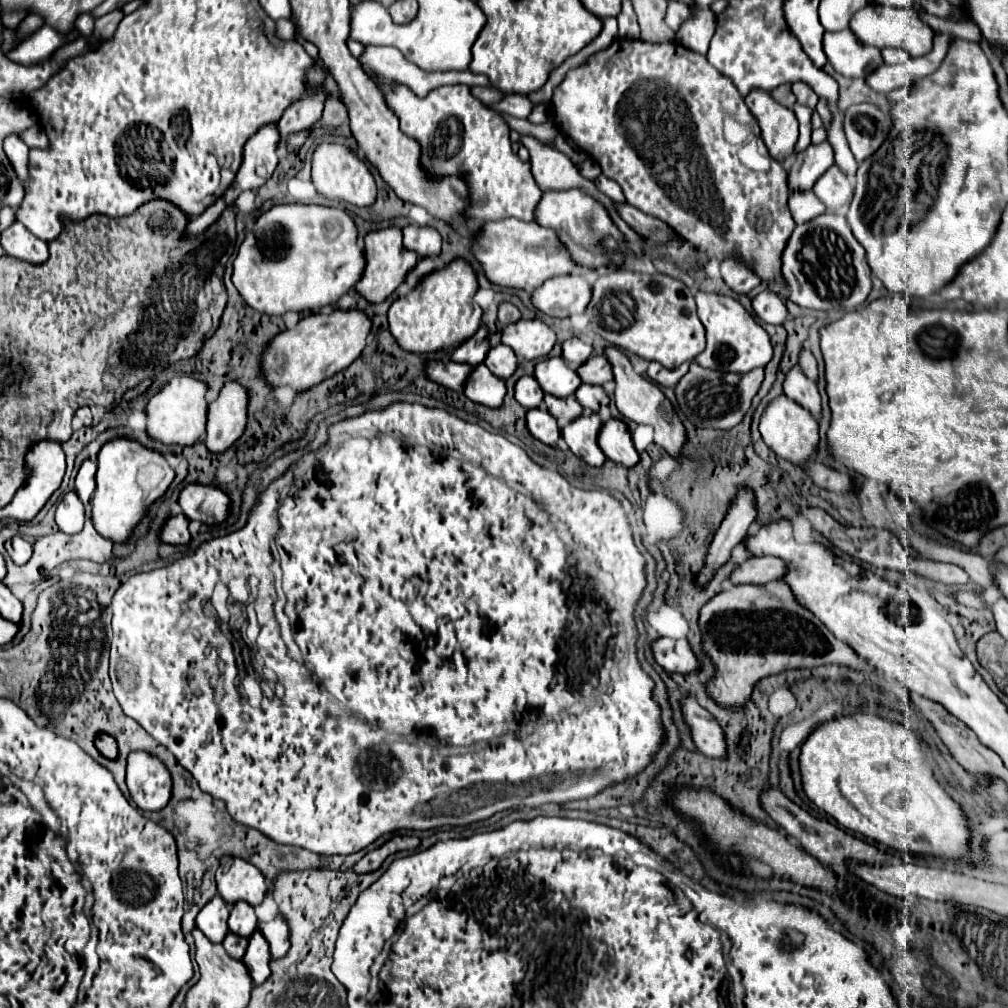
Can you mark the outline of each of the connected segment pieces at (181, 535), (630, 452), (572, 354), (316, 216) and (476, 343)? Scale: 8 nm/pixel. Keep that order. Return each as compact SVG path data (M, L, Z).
M171 514L159 530L161 542L165 542L165 544L187 544L191 540L187 524L189 524L189 520L183 514Z
M609 418L607 422L603 422L599 432L599 448L609 460L619 462L623 466L631 468L639 462L639 454L633 448L629 428L623 420Z
M571 336L571 338L563 340L561 348L563 348L563 358L569 360L569 362L575 362L577 366L583 364L583 362L591 356L591 350L593 350L593 346L585 344L585 342L579 340L577 336Z
M279 204L263 212L239 246L233 284L245 302L271 316L289 310L315 312L335 304L363 276L365 250L357 244L353 218L335 206Z
M481 326L469 340L465 340L465 342L459 344L457 348L453 348L451 354L449 354L449 358L451 358L453 362L463 362L463 364L477 366L477 364L483 362L487 350L489 350L487 328Z

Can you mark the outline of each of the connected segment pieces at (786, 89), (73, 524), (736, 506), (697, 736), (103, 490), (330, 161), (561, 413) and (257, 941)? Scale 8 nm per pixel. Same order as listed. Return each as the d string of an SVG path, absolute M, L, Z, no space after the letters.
M781 84L781 86L773 88L773 90L771 90L771 96L773 96L779 104L783 104L783 106L787 106L787 108L791 108L791 106L795 104L795 94L793 94L793 90L791 90L791 84Z
M75 490L65 494L65 498L61 500L61 504L57 506L55 520L57 520L59 530L63 530L65 534L77 534L83 528L83 524L85 524L85 506L83 506L83 502L77 496Z
M741 490L737 494L737 502L733 502L733 510L729 510L725 524L721 524L719 532L715 534L711 546L709 546L709 562L705 562L705 570L701 572L701 582L721 566L721 562L727 562L731 556L731 550L747 536L749 526L755 518L753 510L753 496L749 490Z
M687 696L683 702L683 712L685 720L691 726L693 740L697 748L711 758L727 758L727 738L719 722L703 708L697 704L693 696Z
M127 436L109 440L97 458L97 490L93 494L93 522L97 532L113 542L125 542L133 532L133 526L141 520L147 508L165 494L173 478L175 472L159 450Z
M321 142L311 156L311 176L319 194L331 200L343 200L355 206L371 206L377 196L377 184L367 164L345 144Z
M545 394L545 406L551 416L555 416L559 428L581 416L583 406L577 402L577 398L571 394L569 398L553 398L551 394Z
M259 928L249 936L249 946L247 946L243 964L247 966L255 984L265 982L271 974L271 970L269 970L269 944Z

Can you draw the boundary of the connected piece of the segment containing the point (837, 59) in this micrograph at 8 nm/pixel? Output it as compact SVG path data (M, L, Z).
M849 28L839 32L825 32L823 44L827 46L827 60L843 76L865 78L865 74L883 64L881 52L861 44Z

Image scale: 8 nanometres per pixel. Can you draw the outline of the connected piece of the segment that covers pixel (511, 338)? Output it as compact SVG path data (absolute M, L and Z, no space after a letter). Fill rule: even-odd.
M539 318L519 320L501 330L501 342L507 344L519 360L537 360L551 352L555 334Z

